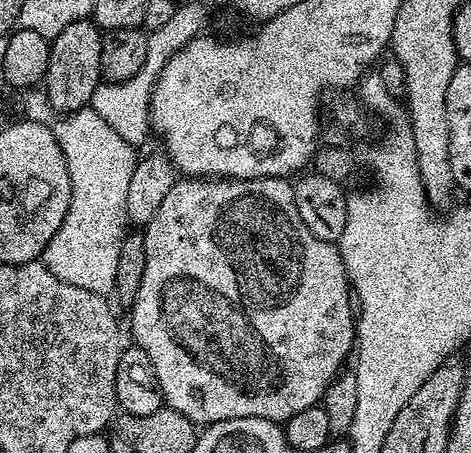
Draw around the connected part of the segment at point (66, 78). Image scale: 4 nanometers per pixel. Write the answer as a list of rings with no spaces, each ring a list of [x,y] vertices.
[[[90,18],[73,21],[61,29],[56,39],[50,40],[49,69],[45,80],[45,94],[49,105],[59,115],[68,115],[88,106],[93,89],[101,82],[101,45],[104,32]]]

